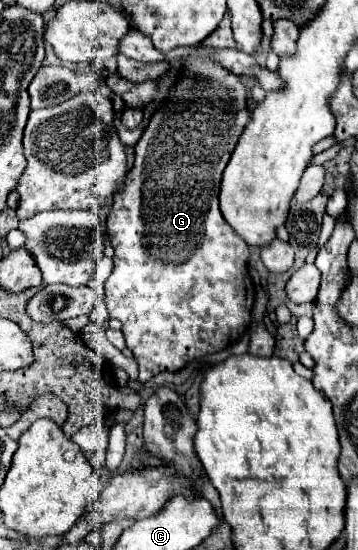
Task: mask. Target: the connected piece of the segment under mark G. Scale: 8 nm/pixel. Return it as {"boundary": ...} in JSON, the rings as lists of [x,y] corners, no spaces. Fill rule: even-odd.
{"boundary":[[[187,58],[169,102],[153,114],[135,146],[135,164],[125,188],[113,196],[107,234],[115,248],[115,266],[105,284],[105,304],[109,316],[123,322],[125,344],[139,364],[139,382],[149,382],[165,370],[181,370],[205,354],[223,350],[251,324],[255,286],[247,272],[249,246],[225,222],[217,202],[221,174],[249,122],[245,98],[247,92],[235,74],[219,64]]]}

